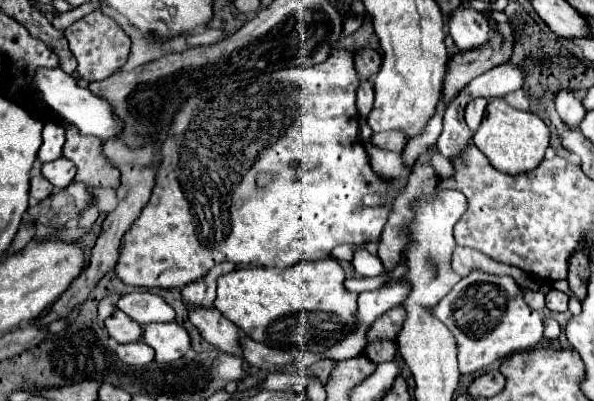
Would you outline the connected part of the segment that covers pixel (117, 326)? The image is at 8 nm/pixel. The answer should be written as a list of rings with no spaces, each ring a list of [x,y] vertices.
[[[115,309],[115,313],[105,319],[105,327],[117,343],[141,341],[141,327],[119,309]]]

